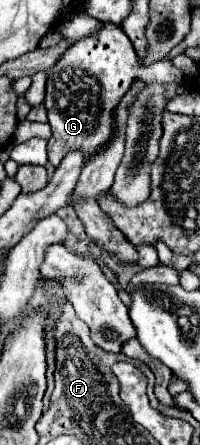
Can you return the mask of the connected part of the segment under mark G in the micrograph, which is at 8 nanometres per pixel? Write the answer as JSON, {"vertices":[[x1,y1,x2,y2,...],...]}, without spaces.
{"vertices":[[101,22,95,34,79,38,65,50,65,54,47,70,47,96,45,106,49,110,49,124,53,138,47,146,49,162,57,166,67,150,81,148,89,158,95,154,113,134,113,110,123,94,131,88,133,78,141,76,137,54,129,38,119,24]]}

